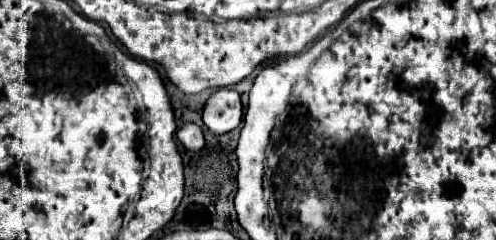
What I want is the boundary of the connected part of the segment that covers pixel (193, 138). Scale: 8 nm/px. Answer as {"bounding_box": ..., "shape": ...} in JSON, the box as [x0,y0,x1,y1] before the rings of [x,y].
{"bounding_box":[177,124,205,152],"shape":[[[185,124],[183,128],[177,130],[177,138],[179,142],[191,150],[191,152],[199,152],[205,146],[205,138],[203,138],[203,130],[197,124]]]}

